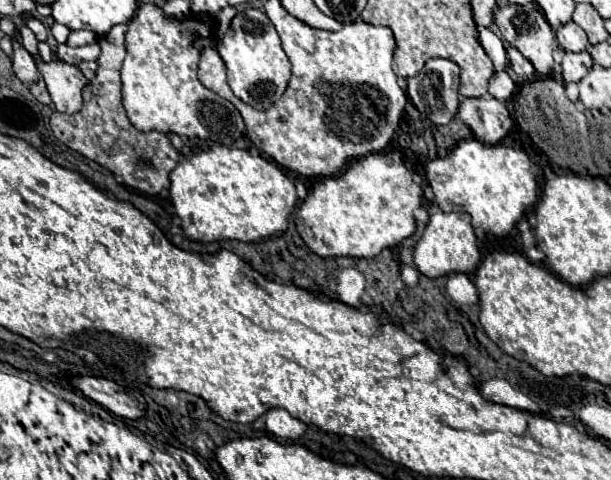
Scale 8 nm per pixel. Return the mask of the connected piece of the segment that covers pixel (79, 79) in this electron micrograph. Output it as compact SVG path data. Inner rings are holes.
M34 57L34 61L44 75L54 109L60 113L78 113L82 109L82 89L88 83L82 71L76 65L62 61L42 63L38 57Z

